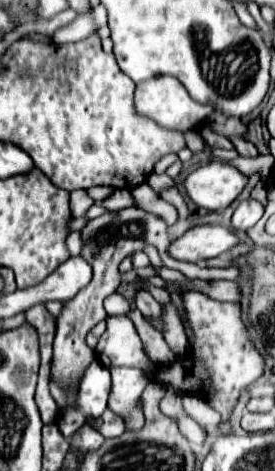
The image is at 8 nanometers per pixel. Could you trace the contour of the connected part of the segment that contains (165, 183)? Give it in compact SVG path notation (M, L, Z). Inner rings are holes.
M152 173L152 175L148 177L148 185L158 193L158 191L164 189L164 187L174 187L176 181L170 179L168 175L156 175L156 173Z

